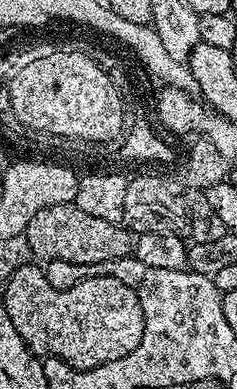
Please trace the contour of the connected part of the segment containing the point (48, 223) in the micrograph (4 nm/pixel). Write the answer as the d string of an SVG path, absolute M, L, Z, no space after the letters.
M76 203L43 207L43 211L38 211L31 223L27 223L23 241L29 244L30 251L38 257L34 258L41 263L62 261L93 266L130 256L131 253L131 234L124 224L95 219L95 215L87 215L87 211L80 209Z

